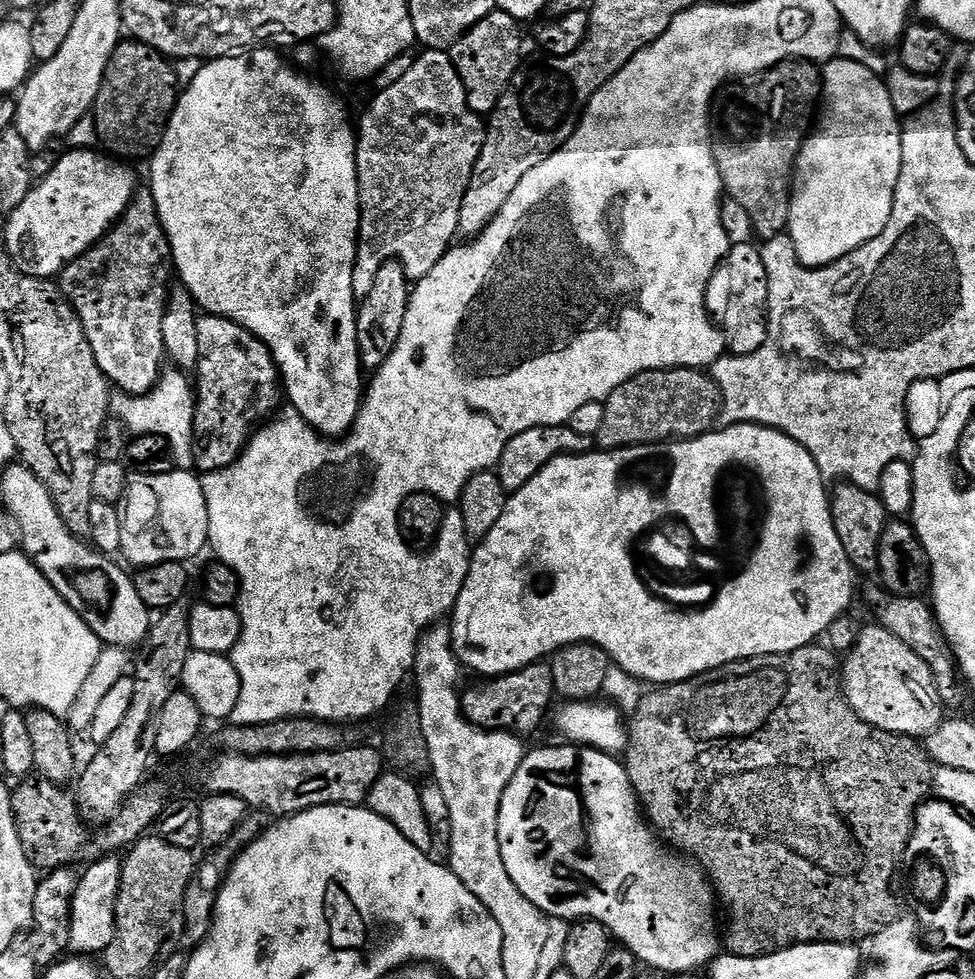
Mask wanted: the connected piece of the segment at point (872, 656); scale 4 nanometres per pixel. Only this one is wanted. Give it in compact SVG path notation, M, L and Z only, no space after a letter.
M879 626L861 627L860 637L842 664L844 697L852 709L870 726L895 732L898 736L927 738L946 719L942 702L930 666L901 642L890 630Z

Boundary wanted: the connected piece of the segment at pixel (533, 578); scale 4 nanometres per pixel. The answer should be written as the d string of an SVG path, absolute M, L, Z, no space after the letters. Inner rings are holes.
M730 424L717 427L711 432L704 433L703 436L695 436L693 440L670 440L660 444L660 462L664 464L654 464L654 476L646 476L648 486L636 488L634 446L559 456L546 466L542 466L542 470L538 470L538 474L530 478L530 482L526 482L522 490L509 495L506 510L502 518L498 518L498 526L494 526L494 530L490 530L490 534L486 534L483 540L475 545L472 565L464 589L462 594L458 594L458 602L454 606L456 617L450 620L452 651L456 653L456 657L460 659L465 669L473 668L474 671L481 672L481 677L484 678L506 676L509 672L517 672L519 668L541 663L545 658L555 656L558 650L571 644L593 644L602 646L602 650L606 650L606 654L612 659L613 665L626 670L626 674L630 674L635 680L647 682L652 686L667 686L703 676L711 668L733 664L735 660L745 660L755 656L781 656L804 648L808 644L819 641L826 626L830 626L830 622L834 622L851 609L848 607L852 604L854 569L852 563L846 558L846 550L842 550L842 542L838 542L838 530L834 530L830 492L829 489L828 492L824 489L826 477L818 470L812 455L801 444L794 442L794 438L790 438L776 428L767 428L761 424ZM720 464L752 464L752 472L760 472L760 480L768 480L768 528L776 528L776 536L768 536L768 552L760 552L760 560L750 560L750 556L740 556L740 560L734 560L734 566L722 566L720 572L712 574L711 591L707 593L709 596L704 609L701 612L691 612L690 609L680 605L688 600L687 594L684 593L688 584L684 580L679 580L679 576L683 572L695 573L702 567L702 562L720 562L718 550L721 544L714 542L714 546L702 546L696 541L696 536L701 542L707 541L706 512L710 512L712 520L720 520L720 512L712 512L712 480L720 480ZM750 562L752 562L752 576L744 576L744 584L728 584L733 574L736 580L732 582L738 582L738 578L748 570Z

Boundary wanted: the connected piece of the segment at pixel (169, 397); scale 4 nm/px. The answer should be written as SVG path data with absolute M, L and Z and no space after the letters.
M168 370L144 396L113 395L110 405L111 415L115 419L117 416L136 436L154 434L166 436L173 442L179 442L183 436L191 437L193 435L192 422L196 417L194 384L189 377L187 380L184 376L187 375L183 371Z

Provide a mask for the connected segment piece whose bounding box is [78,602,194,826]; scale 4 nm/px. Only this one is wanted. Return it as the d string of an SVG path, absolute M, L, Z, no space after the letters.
M184 602L175 604L173 608L163 609L155 617L152 629L148 631L148 639L139 649L140 656L138 652L138 659L134 664L134 675L132 676L134 699L130 702L130 710L126 712L122 726L118 726L118 730L114 730L114 734L110 734L110 738L106 738L106 742L95 749L96 757L85 768L83 765L82 771L79 773L78 803L81 813L91 825L109 824L120 812L120 807L127 802L129 796L145 783L144 775L148 772L148 763L151 762L152 756L154 757L156 752L154 739L156 719L162 714L162 706L166 706L170 694L174 694L181 687L186 670L186 658L194 651L190 642L190 622L188 621L190 608L189 605L186 605L187 603Z

